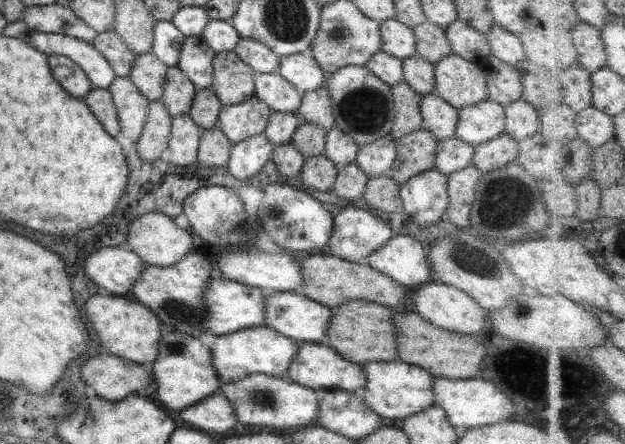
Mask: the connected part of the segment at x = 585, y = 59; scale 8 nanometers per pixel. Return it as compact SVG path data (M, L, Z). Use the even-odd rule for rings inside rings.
M582 21L576 24L572 35L574 35L574 43L580 54L578 64L581 67L592 74L606 67L608 54L603 30Z

